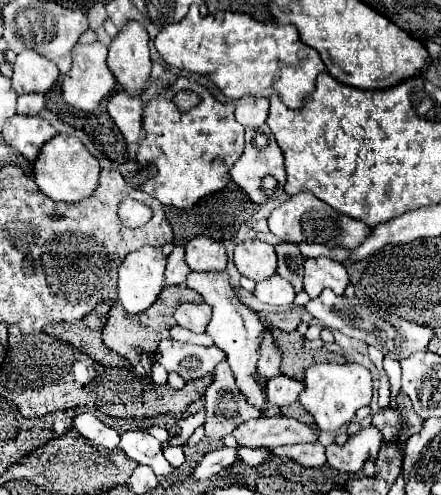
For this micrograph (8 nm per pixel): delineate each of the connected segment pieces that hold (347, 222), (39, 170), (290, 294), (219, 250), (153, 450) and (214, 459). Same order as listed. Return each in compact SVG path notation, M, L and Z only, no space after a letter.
M298 193L290 197L286 203L282 203L278 209L274 209L268 217L268 227L276 237L288 243L320 243L330 249L344 247L346 251L354 251L356 247L360 247L364 239L372 233L372 227L334 211L328 203L322 203L312 193Z
M56 135L50 139L32 163L36 183L44 195L48 195L54 201L66 201L66 203L78 203L90 195L94 195L98 187L98 175L100 175L100 163L98 159L82 145L82 141L74 135Z
M272 275L272 277L256 283L254 295L262 303L284 307L284 305L290 305L292 303L296 291L294 291L294 287L286 279L282 279L280 275Z
M198 235L186 243L186 263L192 271L222 271L226 269L228 257L220 241Z
M126 431L122 433L120 447L136 463L152 467L158 477L168 477L174 471L174 467L170 467L162 455L162 445L152 435L140 431Z
M223 446L217 450L214 450L205 455L202 459L202 463L192 471L190 479L206 479L206 477L212 477L216 475L218 471L231 466L235 461L239 459L238 448L230 448Z

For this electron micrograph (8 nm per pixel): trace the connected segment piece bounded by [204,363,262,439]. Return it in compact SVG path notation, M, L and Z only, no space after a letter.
M220 363L214 371L212 383L204 393L206 401L206 435L212 439L224 439L230 435L240 423L248 419L262 417L254 405L248 407L248 399L236 385L236 377L228 363Z

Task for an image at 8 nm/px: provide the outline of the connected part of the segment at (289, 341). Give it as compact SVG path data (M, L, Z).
M272 329L276 343L280 343L280 351L284 351L284 363L282 363L282 373L288 377L294 377L298 381L304 379L304 371L316 363L318 353L324 349L306 349L304 347L304 337L298 333L284 333Z

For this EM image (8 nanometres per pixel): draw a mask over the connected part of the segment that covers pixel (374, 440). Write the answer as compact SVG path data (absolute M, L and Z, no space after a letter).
M370 425L350 435L344 445L328 445L326 447L326 463L338 471L358 473L364 469L368 461L378 457L382 447L382 433L378 427Z

